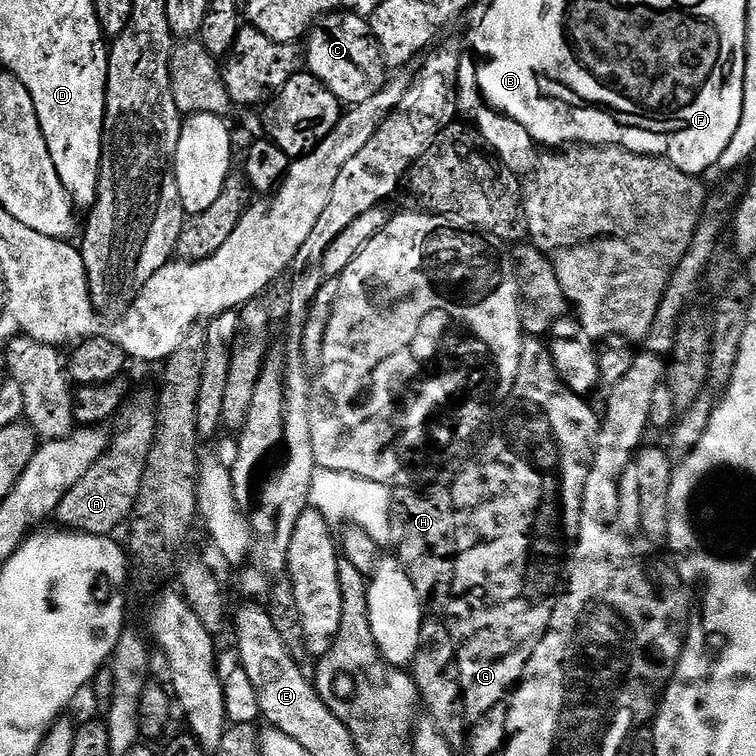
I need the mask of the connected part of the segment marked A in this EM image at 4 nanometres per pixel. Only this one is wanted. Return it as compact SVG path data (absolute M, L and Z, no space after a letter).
M140 392L119 409L120 429L111 433L108 449L56 507L55 515L60 516L65 529L85 536L108 536L127 516L129 519L133 515L142 486L142 474L154 446L157 407L158 400L153 393L151 396L148 392Z

